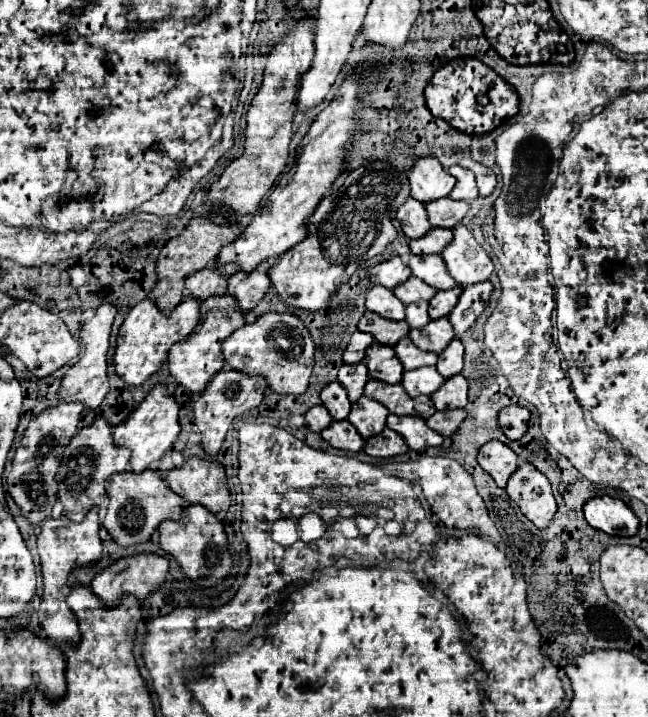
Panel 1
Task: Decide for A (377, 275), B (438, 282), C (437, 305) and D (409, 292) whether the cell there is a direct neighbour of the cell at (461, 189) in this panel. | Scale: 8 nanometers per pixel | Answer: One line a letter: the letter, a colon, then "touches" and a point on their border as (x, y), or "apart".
A: apart
B: apart
C: apart
D: apart

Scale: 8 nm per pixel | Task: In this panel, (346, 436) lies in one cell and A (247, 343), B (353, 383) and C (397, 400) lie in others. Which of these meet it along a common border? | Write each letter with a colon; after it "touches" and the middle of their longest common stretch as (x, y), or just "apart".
A: apart
B: apart
C: apart

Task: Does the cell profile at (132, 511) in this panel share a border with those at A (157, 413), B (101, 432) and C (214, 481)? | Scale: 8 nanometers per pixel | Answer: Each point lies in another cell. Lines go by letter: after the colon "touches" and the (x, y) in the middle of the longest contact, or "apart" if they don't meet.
A: touches (139, 472)
B: touches (105, 485)
C: touches (172, 491)

